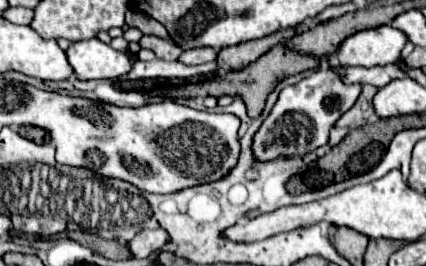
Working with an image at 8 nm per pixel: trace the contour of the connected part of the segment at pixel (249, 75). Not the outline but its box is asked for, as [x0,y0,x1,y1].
[176,44,320,118]

